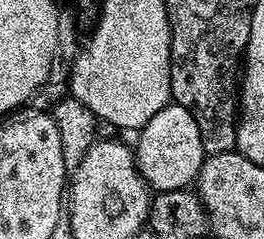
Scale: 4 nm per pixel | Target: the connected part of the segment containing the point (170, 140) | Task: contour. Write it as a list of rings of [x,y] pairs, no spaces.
[[[174,103],[167,104],[165,108],[162,108],[161,111],[149,119],[149,123],[138,132],[137,137],[139,137],[139,141],[135,143],[135,162],[139,174],[145,178],[148,188],[151,188],[154,192],[162,193],[179,190],[188,188],[198,178],[200,167],[203,166],[207,154],[201,145],[201,133],[198,130],[196,117],[185,107]]]

